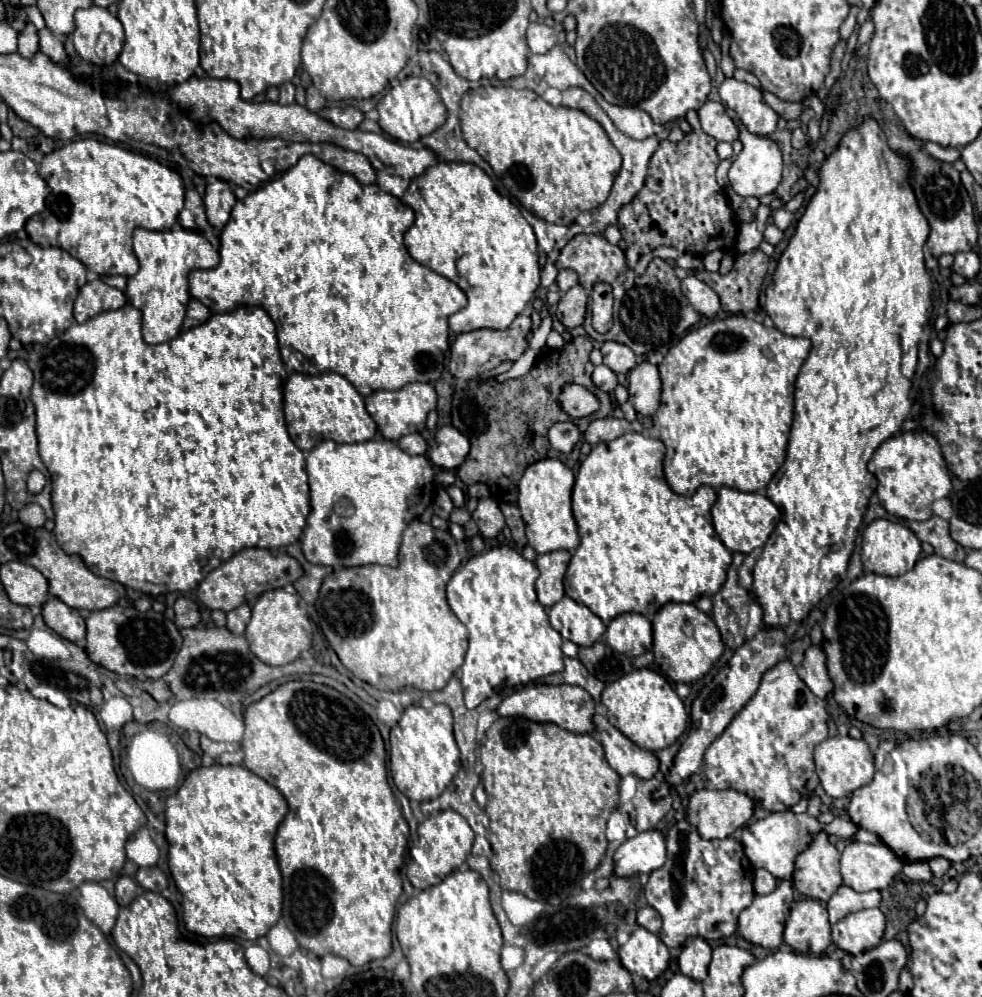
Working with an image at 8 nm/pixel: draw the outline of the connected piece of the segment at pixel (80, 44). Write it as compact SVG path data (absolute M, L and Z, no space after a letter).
M94 5L88 9L78 9L74 19L76 19L76 31L72 33L74 47L76 47L78 55L92 65L102 65L102 59L98 59L96 51L94 51L96 39L102 31L110 33L118 41L124 41L122 23L118 21L118 17L110 15L108 9L104 9L104 7Z

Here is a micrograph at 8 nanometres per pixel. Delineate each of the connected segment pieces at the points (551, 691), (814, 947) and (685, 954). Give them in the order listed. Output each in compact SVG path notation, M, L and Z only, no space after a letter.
M530 685L514 695L506 697L502 705L498 707L498 713L502 717L526 717L536 723L556 723L558 727L572 731L572 733L594 733L596 725L592 721L596 713L594 699L588 691L584 691L578 685Z
M816 899L794 903L786 921L784 941L798 953L824 953L832 943L826 907L822 907Z
M702 937L690 939L690 941L682 947L682 953L680 953L680 957L678 957L680 971L682 971L684 975L692 977L694 981L704 981L706 975L708 975L710 955L712 955L712 949L710 949L710 945L708 945Z

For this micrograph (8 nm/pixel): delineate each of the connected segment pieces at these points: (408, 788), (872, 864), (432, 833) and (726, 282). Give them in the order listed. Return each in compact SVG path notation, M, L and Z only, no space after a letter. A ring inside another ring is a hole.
M434 705L432 709L424 709L424 707L408 707L402 713L402 719L397 726L390 731L390 752L389 752L389 771L392 771L392 779L396 783L396 787L414 801L430 801L436 799L454 779L454 775L460 769L460 751L458 745L454 741L454 733L452 733L452 713L446 705Z
M852 841L846 845L840 857L842 877L854 891L886 889L892 879L902 871L902 861L884 843L860 843Z
M450 809L440 813L442 815L432 815L418 825L417 838L409 850L412 861L408 863L407 877L416 889L424 890L426 887L432 887L440 883L448 873L456 871L466 861L474 843L474 831L470 829L468 821L462 815Z
M756 249L740 255L736 267L728 275L694 271L704 283L708 283L720 297L726 313L750 313L758 307L758 293L768 271L768 257Z

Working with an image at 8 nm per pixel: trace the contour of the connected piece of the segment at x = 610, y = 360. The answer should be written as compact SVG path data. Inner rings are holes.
M606 341L600 351L604 355L604 365L608 365L614 373L628 373L630 369L636 367L636 355L626 345Z

